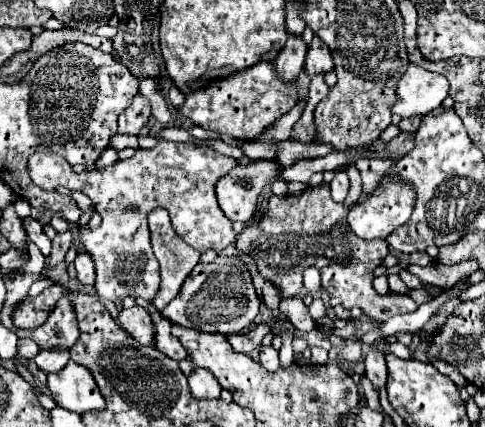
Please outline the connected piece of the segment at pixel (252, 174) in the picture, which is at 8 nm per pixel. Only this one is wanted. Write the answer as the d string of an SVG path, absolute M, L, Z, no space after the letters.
M246 141L242 150L252 162L248 166L234 166L230 170L230 174L222 176L216 184L218 204L220 204L222 212L226 214L226 218L230 218L232 222L248 222L256 212L258 196L260 196L264 184L270 182L272 176L280 174L279 164L275 156L276 144Z

